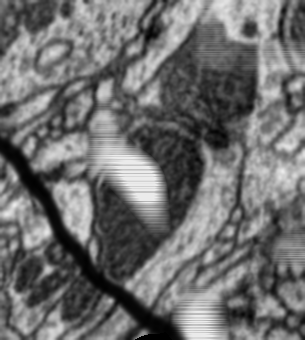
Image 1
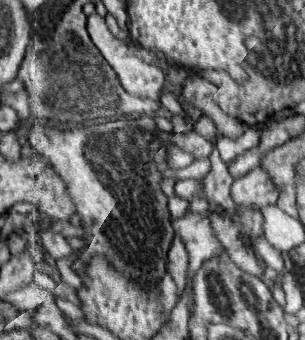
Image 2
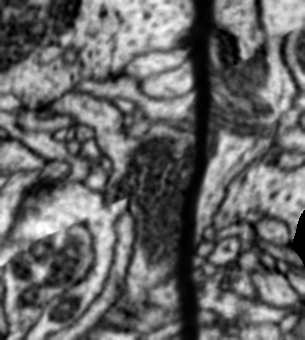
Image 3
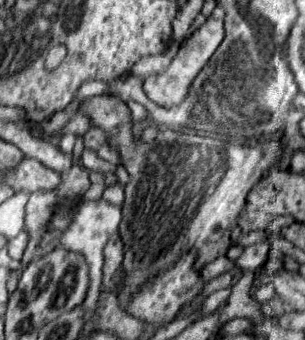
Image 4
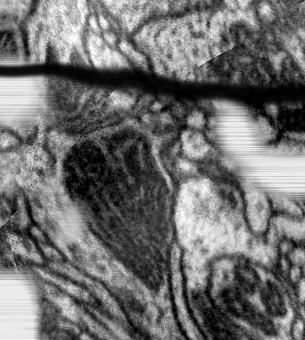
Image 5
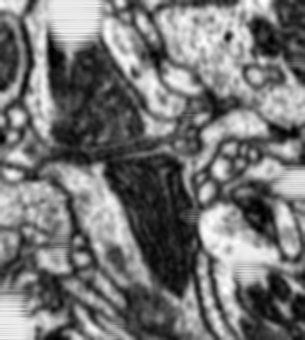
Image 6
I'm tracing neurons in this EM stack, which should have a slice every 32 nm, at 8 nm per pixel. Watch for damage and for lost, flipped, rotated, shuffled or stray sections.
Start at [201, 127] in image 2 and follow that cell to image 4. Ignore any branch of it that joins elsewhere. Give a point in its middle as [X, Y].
[79, 127]

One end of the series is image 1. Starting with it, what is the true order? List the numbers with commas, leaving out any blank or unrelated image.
1, 5, 6, 3, 4, 2

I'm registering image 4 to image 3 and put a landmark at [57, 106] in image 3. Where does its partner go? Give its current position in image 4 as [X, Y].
[64, 112]

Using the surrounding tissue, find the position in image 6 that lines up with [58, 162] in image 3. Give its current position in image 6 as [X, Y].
[249, 187]

